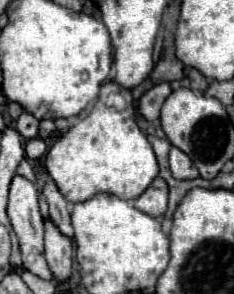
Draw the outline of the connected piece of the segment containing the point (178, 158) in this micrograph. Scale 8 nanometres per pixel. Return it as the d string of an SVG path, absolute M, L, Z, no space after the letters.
M172 147L172 151L170 151L170 169L176 179L196 179L198 177L196 165L178 147Z

